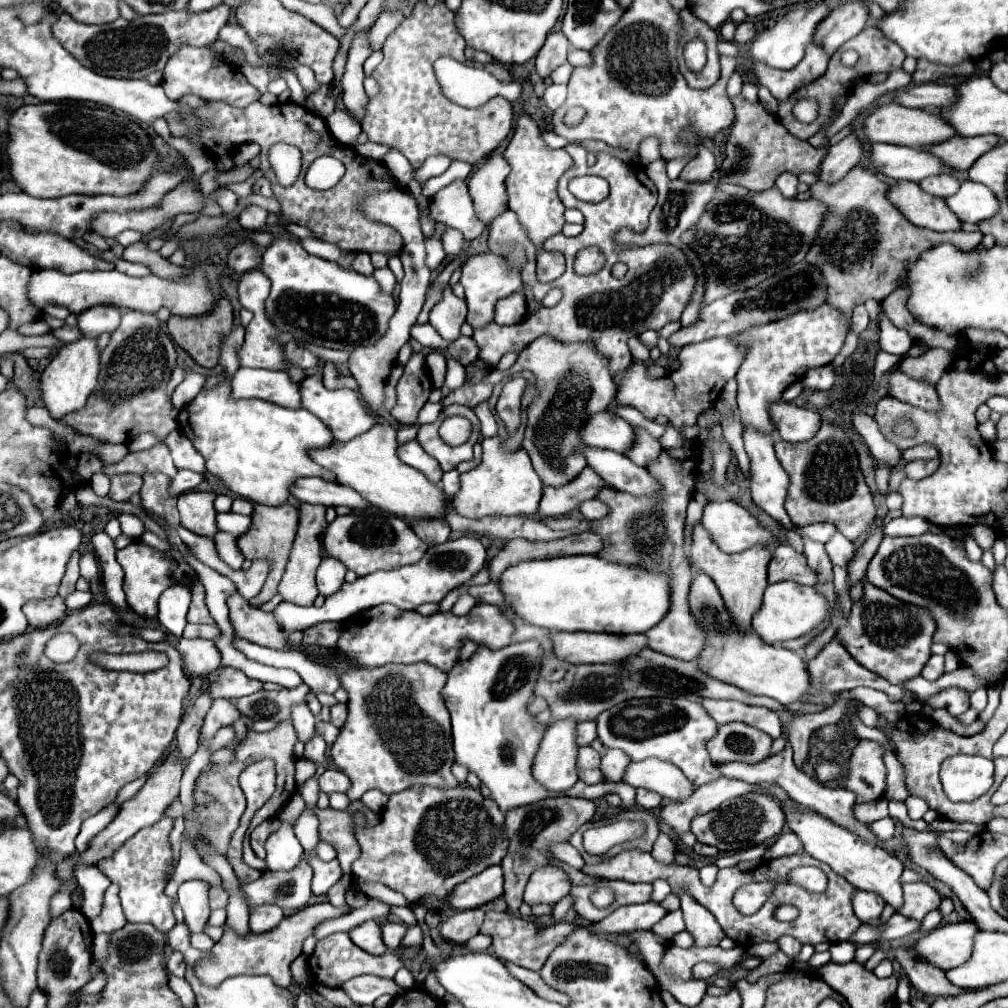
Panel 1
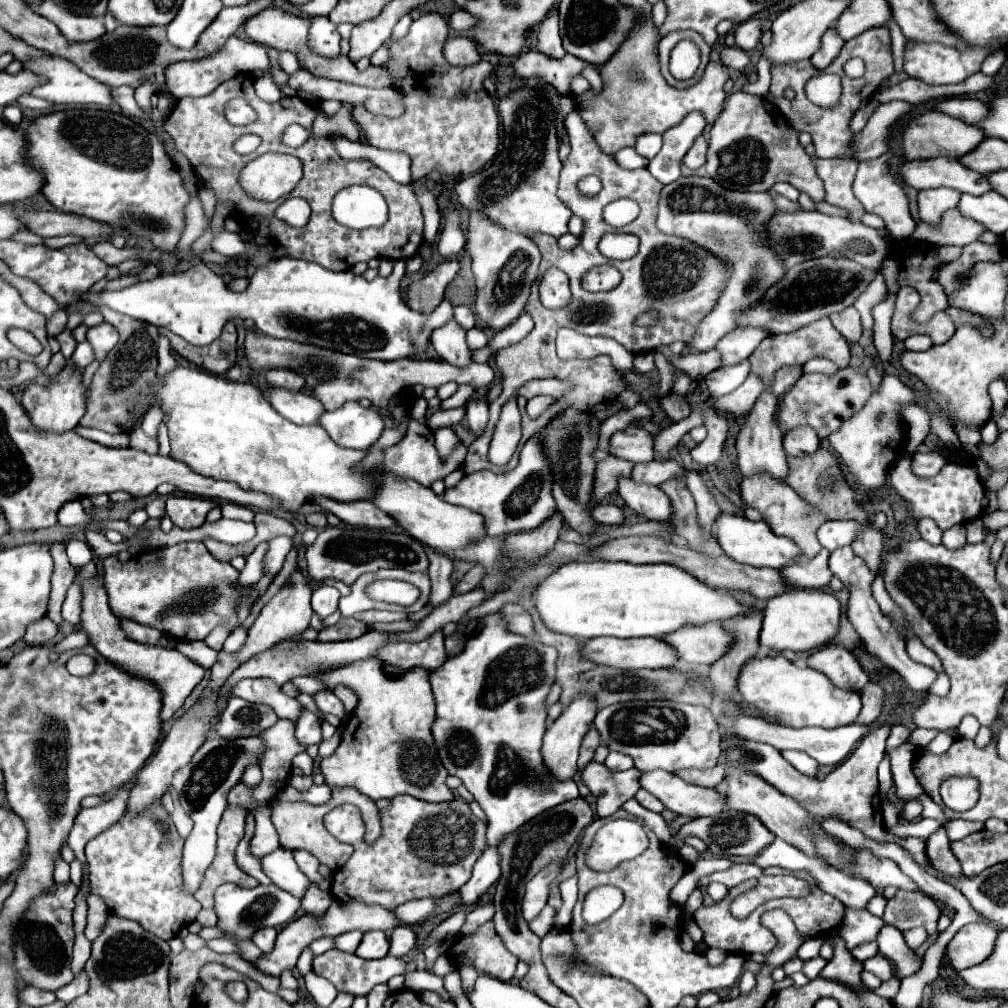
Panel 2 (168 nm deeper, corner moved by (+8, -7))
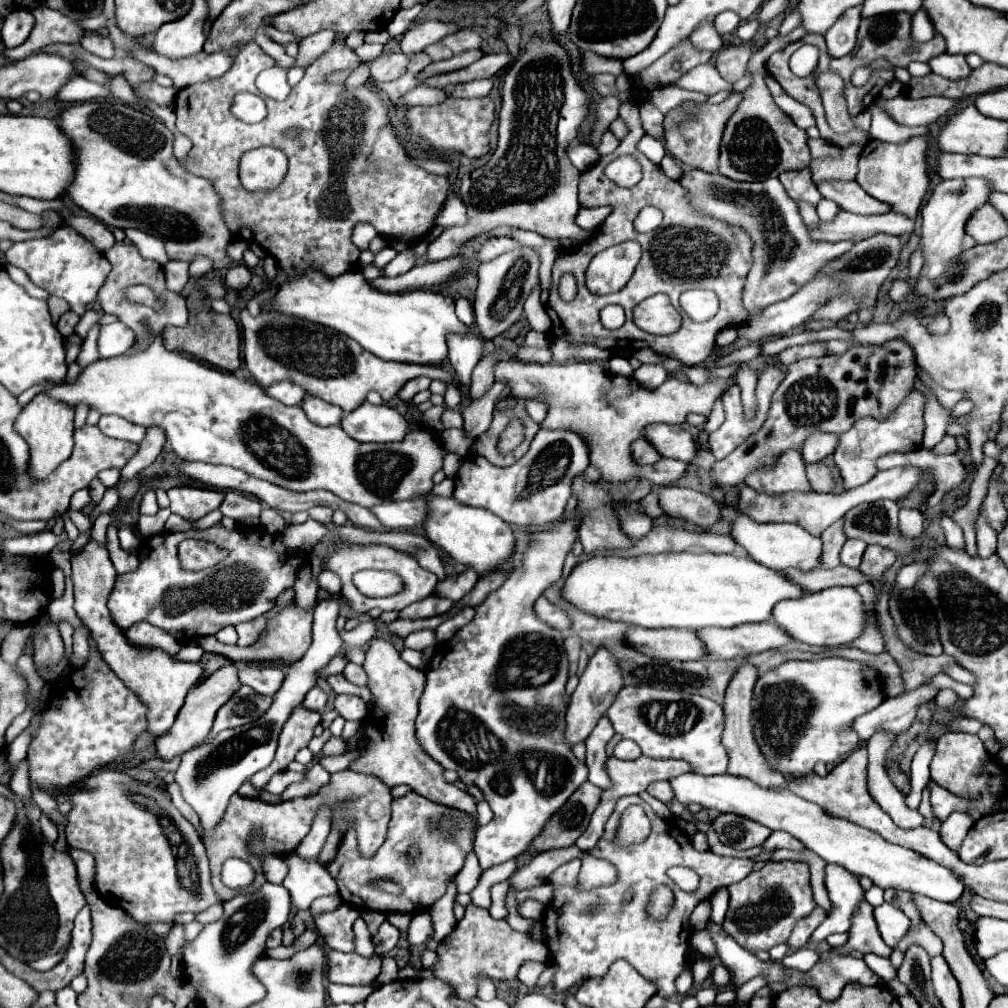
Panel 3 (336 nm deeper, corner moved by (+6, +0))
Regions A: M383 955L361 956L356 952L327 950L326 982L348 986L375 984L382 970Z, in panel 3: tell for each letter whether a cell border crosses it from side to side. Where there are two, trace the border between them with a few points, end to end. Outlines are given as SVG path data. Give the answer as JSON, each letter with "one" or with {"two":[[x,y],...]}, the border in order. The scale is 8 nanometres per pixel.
{"A":"one"}

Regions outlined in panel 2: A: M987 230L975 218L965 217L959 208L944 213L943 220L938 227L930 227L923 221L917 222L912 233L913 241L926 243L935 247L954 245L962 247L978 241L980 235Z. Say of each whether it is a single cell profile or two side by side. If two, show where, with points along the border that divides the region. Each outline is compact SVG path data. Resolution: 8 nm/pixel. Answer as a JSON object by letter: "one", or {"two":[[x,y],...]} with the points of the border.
{"A":"one"}

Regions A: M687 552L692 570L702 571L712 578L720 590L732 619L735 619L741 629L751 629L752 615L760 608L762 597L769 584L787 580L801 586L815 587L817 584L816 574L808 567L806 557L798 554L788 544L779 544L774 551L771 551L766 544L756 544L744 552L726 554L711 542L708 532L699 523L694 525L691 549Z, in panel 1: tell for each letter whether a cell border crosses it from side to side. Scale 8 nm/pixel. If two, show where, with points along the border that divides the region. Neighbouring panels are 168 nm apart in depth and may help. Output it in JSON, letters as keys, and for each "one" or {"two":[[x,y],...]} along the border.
{"A":{"two":[[772,551],[766,568],[766,578],[769,583]]}}

